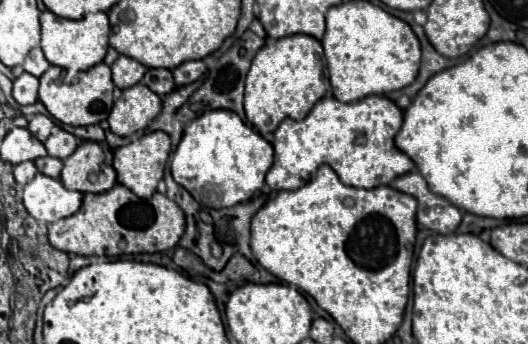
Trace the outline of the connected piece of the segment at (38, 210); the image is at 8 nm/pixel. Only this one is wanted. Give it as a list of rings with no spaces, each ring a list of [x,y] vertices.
[[[40,172],[24,186],[24,206],[28,214],[48,224],[72,216],[80,204],[80,192],[66,190],[58,178],[50,178]]]

